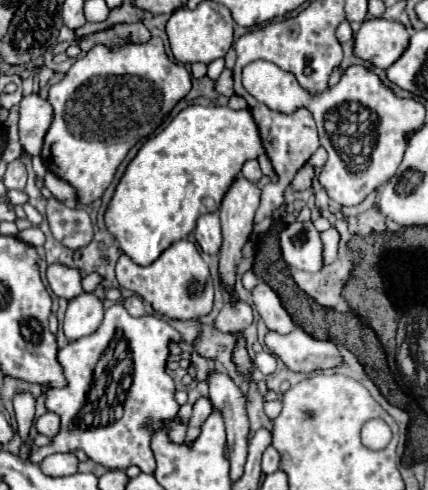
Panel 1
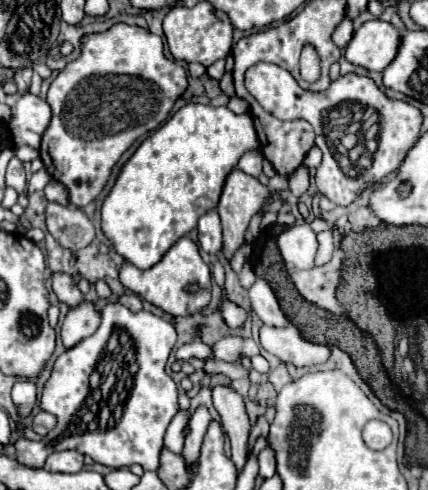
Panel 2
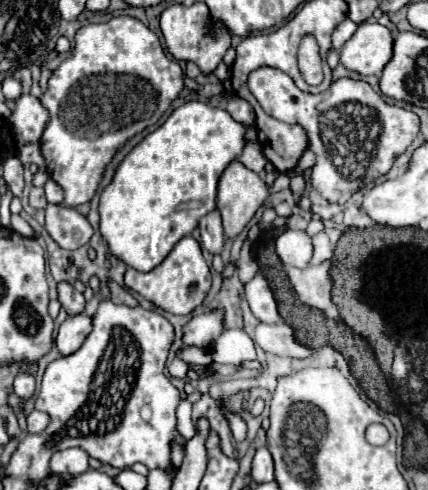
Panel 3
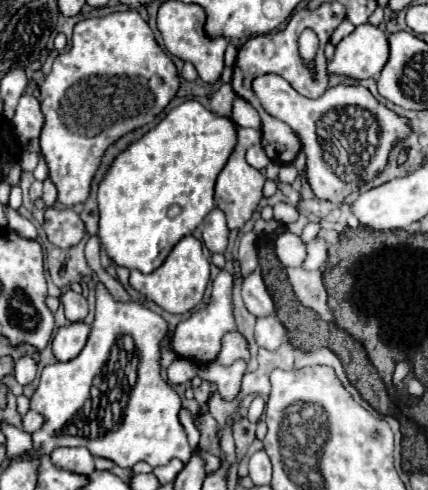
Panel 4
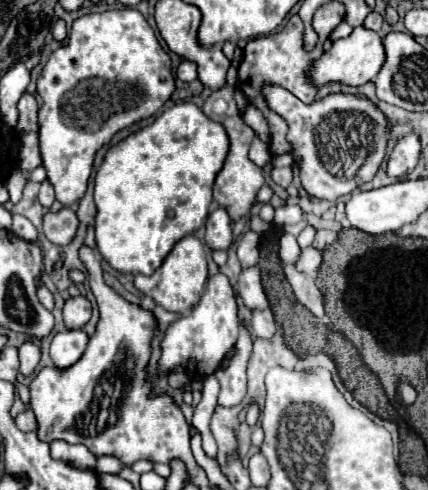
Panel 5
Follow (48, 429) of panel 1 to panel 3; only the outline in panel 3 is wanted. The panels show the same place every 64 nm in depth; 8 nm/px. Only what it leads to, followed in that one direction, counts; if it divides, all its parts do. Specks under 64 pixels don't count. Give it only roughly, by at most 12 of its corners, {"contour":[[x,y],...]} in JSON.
{"contour":[[32,410],[26,418],[28,432],[42,432],[50,422],[46,412]]}

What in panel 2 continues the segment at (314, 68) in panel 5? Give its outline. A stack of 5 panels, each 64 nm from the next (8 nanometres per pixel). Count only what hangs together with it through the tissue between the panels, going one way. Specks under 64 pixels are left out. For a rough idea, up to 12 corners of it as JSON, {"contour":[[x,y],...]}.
{"contour":[[378,18],[364,22],[346,60],[382,72],[396,56],[400,32]]}

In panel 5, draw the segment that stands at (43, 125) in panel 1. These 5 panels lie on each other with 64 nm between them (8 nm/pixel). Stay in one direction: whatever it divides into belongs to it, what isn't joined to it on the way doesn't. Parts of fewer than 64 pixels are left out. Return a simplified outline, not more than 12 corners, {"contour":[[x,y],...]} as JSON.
{"contour":[[24,92],[18,128],[38,130],[38,104],[32,94]]}

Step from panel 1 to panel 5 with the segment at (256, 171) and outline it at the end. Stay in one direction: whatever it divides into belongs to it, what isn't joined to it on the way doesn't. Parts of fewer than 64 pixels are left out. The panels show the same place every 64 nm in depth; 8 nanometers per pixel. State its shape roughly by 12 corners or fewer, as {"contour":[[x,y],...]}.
{"contour":[[254,136],[250,160],[256,166],[270,162],[268,144]]}

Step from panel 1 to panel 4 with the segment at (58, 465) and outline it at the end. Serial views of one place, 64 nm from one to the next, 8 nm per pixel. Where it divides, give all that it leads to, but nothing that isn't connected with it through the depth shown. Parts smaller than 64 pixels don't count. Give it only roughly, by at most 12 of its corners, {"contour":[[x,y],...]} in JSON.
{"contour":[[54,448],[58,468],[78,474],[94,472],[88,448]]}

